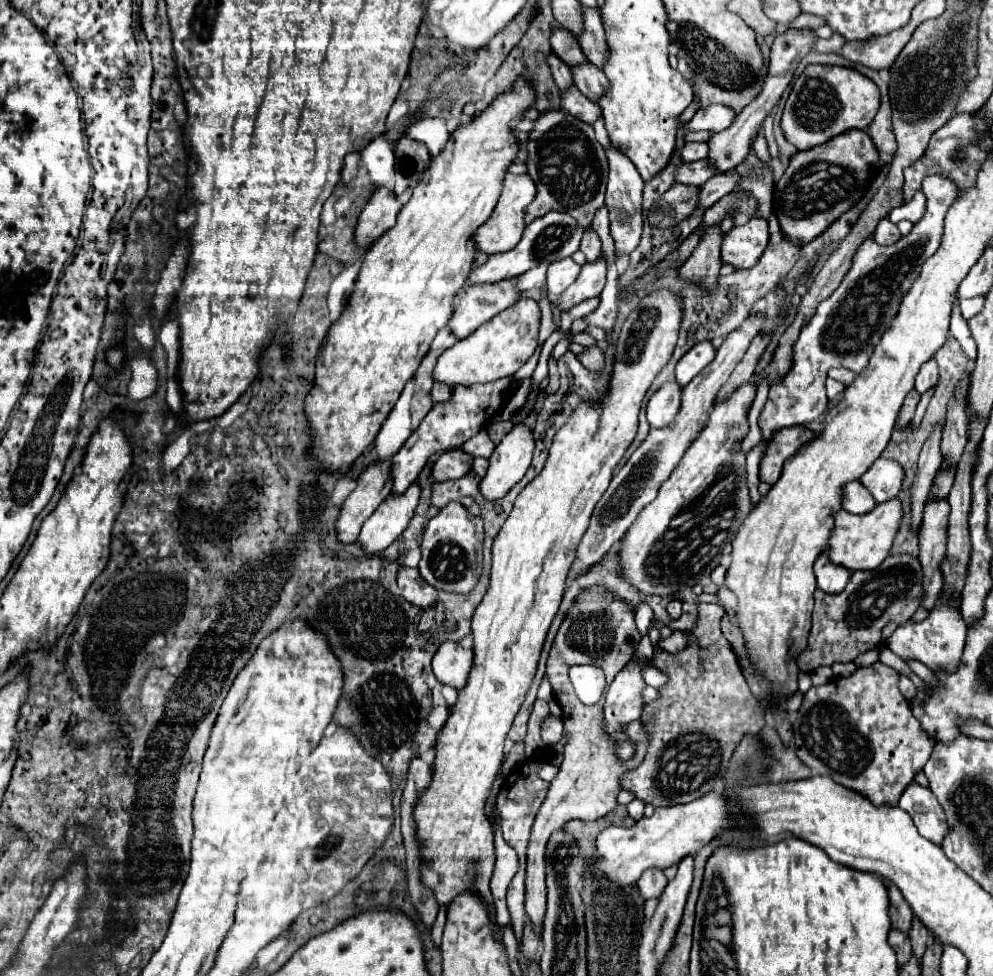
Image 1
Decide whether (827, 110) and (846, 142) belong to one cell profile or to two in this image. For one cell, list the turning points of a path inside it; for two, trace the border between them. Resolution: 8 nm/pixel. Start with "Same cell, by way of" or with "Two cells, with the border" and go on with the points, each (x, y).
Two cells, with the border (798, 151), (806, 151), (819, 145), (827, 144), (827, 141), (830, 141), (833, 137), (846, 133), (851, 129), (867, 130)

